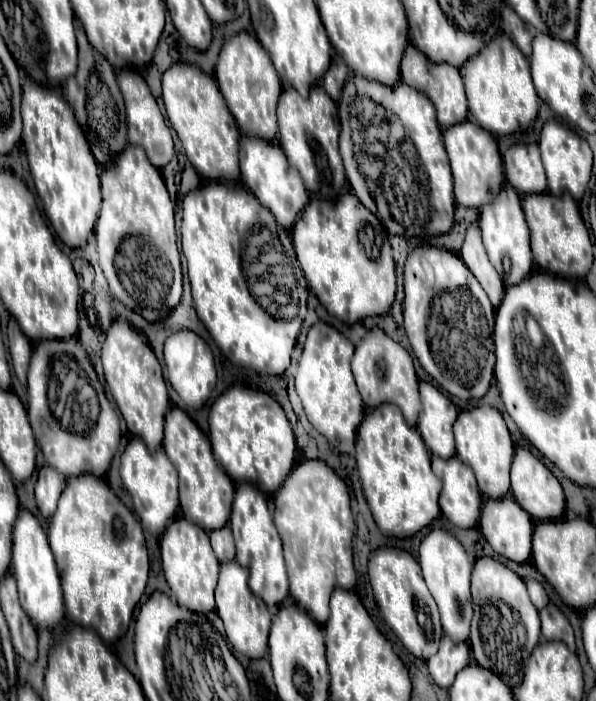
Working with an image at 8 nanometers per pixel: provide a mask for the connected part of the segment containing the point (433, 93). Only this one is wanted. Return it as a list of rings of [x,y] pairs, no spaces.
[[[408,46],[404,52],[404,58],[402,58],[400,76],[402,76],[404,84],[416,88],[418,92],[422,92],[424,96],[430,98],[430,102],[436,106],[436,118],[442,128],[454,126],[454,124],[464,122],[468,118],[464,84],[462,84],[460,72],[456,68],[450,68],[448,64],[442,64],[442,66],[430,64],[430,60],[426,60],[426,56],[422,56],[422,52],[418,52],[414,46]]]

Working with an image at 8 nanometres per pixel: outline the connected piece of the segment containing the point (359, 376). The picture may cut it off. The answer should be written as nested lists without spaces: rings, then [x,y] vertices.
[[[372,328],[364,340],[356,346],[354,358],[352,358],[352,374],[356,380],[356,386],[362,394],[362,400],[366,408],[378,408],[380,404],[396,404],[408,426],[416,426],[418,414],[420,414],[420,396],[418,396],[418,378],[414,372],[414,364],[410,354],[394,342],[390,336],[386,336],[380,328]]]

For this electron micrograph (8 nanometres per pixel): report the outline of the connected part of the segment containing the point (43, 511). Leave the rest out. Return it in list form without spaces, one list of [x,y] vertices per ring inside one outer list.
[[[54,468],[40,470],[34,494],[36,494],[36,508],[44,520],[48,520],[56,512],[56,504],[64,486],[66,486],[66,478],[58,476]]]

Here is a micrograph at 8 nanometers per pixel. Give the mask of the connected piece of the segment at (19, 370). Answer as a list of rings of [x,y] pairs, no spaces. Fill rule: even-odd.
[[[10,320],[10,324],[8,324],[8,350],[12,354],[10,358],[12,358],[14,374],[20,380],[20,384],[26,386],[26,370],[28,370],[28,362],[32,356],[32,344],[22,334],[16,320]]]

